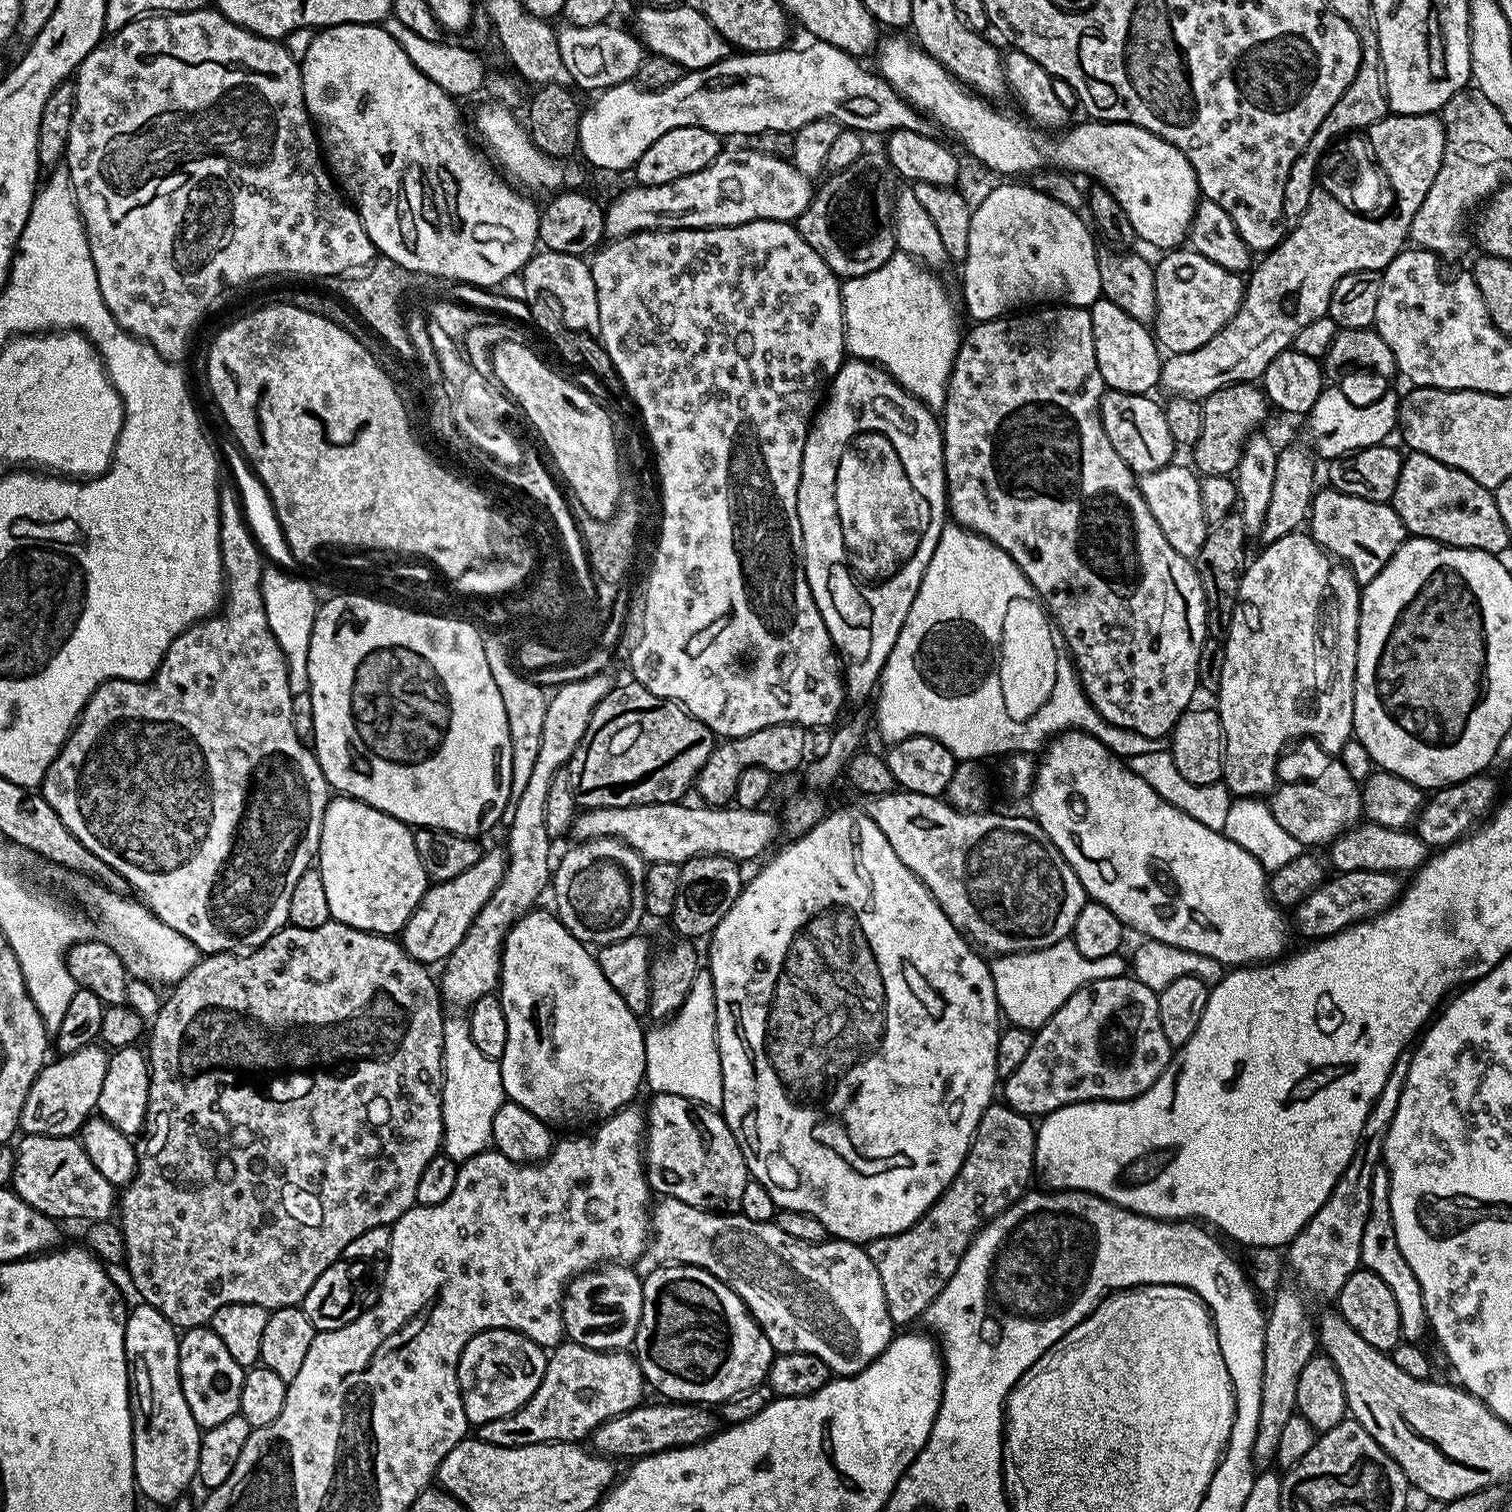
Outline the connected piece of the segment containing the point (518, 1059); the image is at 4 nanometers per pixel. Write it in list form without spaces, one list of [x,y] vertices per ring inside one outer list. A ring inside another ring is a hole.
[[[540,911],[525,912],[504,933],[504,942],[500,949],[498,995],[502,1002],[502,1014],[506,1014],[506,1050],[498,1063],[501,1070],[504,1095],[511,1103],[530,1110],[530,1114],[534,1114],[542,1121],[553,1122],[552,1120],[561,1120],[566,1127],[572,1128],[568,1130],[576,1130],[579,1129],[576,1127],[579,1126],[580,1120],[592,1120],[591,1122],[607,1120],[609,1116],[613,1116],[615,1112],[620,1112],[623,1108],[629,1107],[635,1101],[632,1099],[635,1098],[636,1091],[639,1090],[640,1084],[642,1088],[645,1083],[645,1029],[643,1027],[640,1028],[641,1017],[632,1012],[630,1006],[626,1006],[626,1002],[622,1002],[622,997],[619,996],[618,990],[614,990],[614,986],[610,986],[610,982],[606,982],[606,974],[602,974],[600,964],[590,951],[589,945],[583,944],[578,938],[574,938],[574,934],[570,934],[570,930],[566,930],[566,926],[560,921],[559,916],[551,911],[548,911],[549,913]]]

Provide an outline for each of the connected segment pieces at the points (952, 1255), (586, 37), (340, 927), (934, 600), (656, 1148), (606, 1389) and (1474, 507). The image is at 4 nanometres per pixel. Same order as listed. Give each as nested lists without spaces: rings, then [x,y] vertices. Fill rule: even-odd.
[[[989,1104],[982,1118],[978,1118],[972,1144],[968,1147],[958,1174],[926,1210],[926,1214],[922,1214],[922,1218],[918,1218],[918,1222],[912,1227],[898,1234],[867,1241],[866,1251],[870,1262],[874,1262],[874,1270],[878,1270],[878,1278],[882,1278],[882,1294],[886,1298],[886,1310],[893,1325],[908,1324],[911,1320],[919,1321],[924,1311],[934,1302],[934,1298],[938,1298],[946,1282],[950,1282],[950,1278],[954,1276],[962,1254],[976,1237],[976,1233],[999,1212],[1005,1212],[1016,1199],[1029,1191],[1031,1184],[1028,1183],[1031,1182],[1032,1176],[1034,1180],[1036,1163],[1036,1129],[1037,1125],[1029,1117],[1009,1108],[1007,1104]]]
[[[605,22],[577,28],[564,26],[564,29],[561,27],[557,31],[558,54],[562,54],[562,66],[570,70],[570,78],[576,88],[578,86],[595,93],[597,90],[635,81],[639,67],[646,57],[646,49],[633,33],[631,36],[620,28],[611,28],[612,26]]]
[[[330,919],[330,920],[328,920],[328,921],[326,921],[326,922],[325,922],[325,924],[323,924],[323,925],[322,925],[322,926],[314,926],[314,927],[313,927],[313,928],[293,928],[293,927],[291,927],[291,926],[285,926],[285,927],[283,927],[283,928],[279,928],[279,930],[278,930],[278,931],[277,931],[277,932],[276,932],[276,933],[275,933],[275,934],[273,934],[273,936],[272,936],[272,937],[271,937],[271,938],[269,938],[269,939],[268,939],[268,941],[266,941],[266,942],[265,942],[265,944],[263,944],[263,945],[262,945],[262,946],[261,946],[261,948],[254,948],[254,949],[251,949],[251,950],[248,950],[248,951],[245,951],[245,952],[244,952],[244,953],[243,953],[243,954],[241,954],[241,953],[240,953],[240,952],[217,952],[217,953],[215,953],[215,954],[208,954],[208,955],[205,955],[205,956],[204,956],[204,957],[203,957],[203,958],[202,958],[202,959],[200,959],[200,961],[199,961],[199,962],[197,962],[197,964],[196,964],[196,965],[194,965],[194,966],[193,966],[193,968],[192,968],[192,969],[191,969],[191,970],[190,970],[190,974],[186,974],[186,975],[185,975],[185,976],[184,976],[184,977],[183,977],[183,978],[182,978],[182,979],[181,979],[181,980],[180,980],[180,981],[178,981],[178,983],[176,983],[176,985],[174,985],[174,987],[173,987],[173,988],[172,988],[172,989],[171,989],[171,991],[172,991],[172,993],[170,993],[170,994],[169,994],[169,996],[168,996],[168,998],[167,998],[167,996],[166,996],[166,999],[165,999],[165,1000],[164,1000],[164,1001],[163,1001],[163,1003],[161,1003],[161,1006],[160,1006],[160,1013],[159,1013],[159,1014],[157,1014],[157,1016],[156,1016],[156,1018],[155,1018],[155,1019],[154,1019],[154,1020],[152,1020],[152,1021],[151,1021],[151,1024],[150,1024],[150,1035],[149,1035],[149,1036],[148,1036],[148,1037],[147,1037],[147,1040],[148,1040],[148,1039],[149,1039],[149,1040],[148,1040],[148,1046],[147,1046],[147,1045],[146,1045],[146,1055],[147,1055],[147,1059],[148,1059],[148,1066],[149,1066],[149,1069],[150,1069],[150,1094],[149,1094],[149,1095],[148,1095],[148,1109],[147,1109],[147,1110],[146,1110],[146,1114],[145,1114],[145,1115],[144,1115],[144,1131],[143,1131],[143,1133],[142,1133],[142,1135],[141,1135],[141,1136],[140,1136],[140,1137],[139,1137],[139,1140],[138,1140],[138,1143],[137,1143],[137,1144],[136,1144],[136,1145],[135,1145],[135,1147],[136,1147],[136,1156],[137,1156],[137,1168],[136,1168],[136,1173],[135,1173],[135,1174],[134,1174],[134,1175],[133,1175],[133,1178],[132,1178],[132,1180],[131,1180],[131,1181],[129,1181],[129,1183],[128,1183],[128,1184],[127,1184],[127,1187],[125,1187],[125,1188],[124,1188],[124,1189],[123,1189],[123,1191],[121,1191],[121,1192],[120,1192],[120,1193],[119,1193],[119,1196],[118,1196],[118,1223],[119,1223],[119,1226],[120,1226],[120,1229],[121,1229],[121,1230],[122,1230],[122,1234],[123,1234],[123,1235],[124,1235],[124,1245],[125,1245],[125,1246],[126,1246],[126,1254],[125,1254],[125,1255],[124,1255],[124,1264],[125,1264],[125,1265],[126,1265],[126,1269],[127,1269],[127,1268],[128,1268],[128,1276],[129,1276],[129,1278],[130,1278],[130,1279],[132,1279],[132,1284],[133,1284],[133,1286],[134,1286],[134,1287],[136,1287],[136,1292],[137,1292],[137,1294],[138,1294],[138,1295],[140,1295],[140,1297],[139,1297],[139,1299],[140,1299],[140,1300],[141,1300],[141,1301],[143,1301],[143,1303],[145,1303],[145,1304],[149,1304],[149,1306],[150,1306],[150,1307],[152,1307],[152,1308],[153,1308],[153,1309],[154,1309],[154,1310],[158,1310],[158,1311],[159,1311],[159,1312],[160,1312],[160,1313],[162,1313],[162,1314],[163,1314],[163,1315],[164,1315],[164,1316],[165,1316],[165,1318],[167,1318],[167,1320],[168,1320],[168,1321],[170,1321],[170,1323],[172,1323],[172,1325],[174,1325],[174,1326],[175,1326],[175,1327],[176,1327],[176,1328],[177,1328],[177,1329],[180,1329],[180,1330],[187,1330],[187,1329],[189,1329],[189,1328],[198,1328],[198,1327],[201,1327],[201,1326],[204,1326],[204,1325],[207,1325],[207,1324],[208,1324],[208,1323],[209,1323],[209,1321],[211,1321],[211,1318],[212,1318],[212,1315],[213,1315],[213,1314],[214,1314],[214,1313],[215,1313],[215,1312],[216,1312],[216,1311],[217,1311],[217,1310],[219,1310],[219,1308],[221,1308],[221,1307],[222,1307],[222,1306],[230,1306],[230,1305],[231,1305],[231,1304],[257,1304],[257,1305],[258,1305],[258,1306],[262,1306],[262,1307],[263,1307],[263,1308],[267,1308],[267,1309],[269,1309],[269,1310],[275,1310],[275,1309],[278,1309],[278,1308],[294,1308],[294,1307],[297,1307],[297,1306],[300,1306],[300,1305],[303,1305],[303,1303],[304,1303],[304,1299],[305,1299],[305,1298],[306,1298],[306,1294],[307,1294],[307,1293],[308,1293],[308,1291],[309,1291],[309,1290],[310,1290],[310,1286],[314,1286],[314,1282],[318,1282],[318,1278],[319,1278],[319,1277],[320,1277],[320,1275],[318,1275],[318,1274],[317,1274],[317,1273],[316,1273],[316,1156],[324,1156],[324,1146],[326,1146],[326,1142],[330,1142],[330,1140],[332,1140],[332,1136],[330,1136],[330,1134],[354,1134],[354,1140],[368,1140],[368,1142],[364,1142],[364,1148],[366,1148],[366,1152],[368,1152],[368,1148],[372,1148],[372,1146],[374,1146],[374,1142],[372,1142],[372,1140],[376,1140],[376,1138],[372,1138],[372,1136],[370,1136],[370,1132],[368,1132],[368,1130],[370,1130],[370,1128],[374,1128],[374,1120],[376,1120],[376,1118],[378,1118],[378,1120],[380,1120],[380,1118],[382,1118],[382,1122],[384,1122],[384,1124],[386,1124],[386,1126],[406,1126],[406,1124],[410,1124],[410,1122],[408,1122],[408,1120],[404,1120],[404,1122],[400,1122],[400,1120],[398,1120],[398,1118],[410,1118],[410,1116],[408,1116],[408,1114],[402,1114],[402,1116],[400,1116],[400,1110],[404,1110],[404,1112],[406,1112],[406,1110],[410,1110],[410,1106],[414,1106],[414,1102],[416,1102],[416,1108],[422,1108],[422,1114],[416,1114],[416,1120],[420,1120],[420,1118],[422,1118],[422,1130],[412,1130],[412,1132],[414,1132],[414,1134],[416,1134],[416,1132],[420,1132],[420,1134],[422,1134],[422,1136],[420,1136],[420,1138],[412,1138],[412,1140],[414,1140],[414,1144],[412,1144],[412,1150],[414,1150],[414,1152],[408,1152],[408,1150],[406,1150],[406,1152],[400,1152],[400,1156],[398,1156],[398,1162],[400,1162],[400,1166],[396,1166],[396,1170],[394,1170],[394,1172],[392,1172],[392,1174],[398,1174],[398,1176],[400,1176],[400,1178],[402,1178],[402,1180],[404,1180],[404,1184],[406,1184],[406,1186],[404,1186],[404,1184],[402,1184],[402,1190],[404,1190],[404,1188],[406,1188],[406,1190],[410,1190],[410,1188],[412,1188],[412,1184],[414,1184],[414,1182],[419,1182],[419,1180],[421,1180],[421,1179],[422,1179],[422,1170],[426,1170],[426,1166],[430,1166],[430,1162],[431,1162],[431,1161],[432,1161],[432,1160],[433,1160],[433,1158],[434,1158],[434,1157],[436,1157],[436,1156],[439,1156],[439,1155],[441,1155],[441,1152],[442,1152],[442,1145],[443,1145],[443,1143],[444,1143],[444,1140],[443,1140],[443,1098],[442,1098],[442,1096],[441,1096],[441,1083],[442,1083],[442,1073],[443,1073],[443,1070],[444,1070],[444,1066],[443,1066],[443,1024],[444,1024],[444,1022],[445,1022],[445,1019],[446,1019],[446,1012],[443,1012],[443,1010],[444,1010],[444,1011],[445,1011],[445,1009],[444,1009],[444,1008],[443,1008],[443,1007],[442,1007],[442,997],[441,997],[441,994],[440,994],[440,989],[439,989],[439,987],[438,987],[438,984],[437,984],[437,981],[436,981],[436,980],[435,980],[435,979],[434,979],[434,976],[431,976],[431,974],[430,974],[430,973],[428,973],[428,972],[431,972],[431,971],[429,971],[429,969],[428,969],[428,968],[427,968],[427,967],[425,967],[425,965],[423,965],[423,964],[420,964],[420,963],[419,963],[419,962],[417,962],[417,961],[416,961],[416,960],[415,960],[415,959],[414,959],[414,958],[410,958],[410,954],[409,954],[409,953],[408,953],[408,951],[407,951],[407,950],[406,950],[406,949],[404,949],[404,946],[403,946],[403,943],[400,943],[400,942],[397,942],[397,941],[396,941],[396,940],[395,940],[395,939],[393,939],[393,937],[391,937],[391,936],[377,936],[377,935],[376,935],[376,933],[374,933],[374,932],[363,932],[363,931],[362,931],[362,930],[358,930],[358,929],[357,929],[357,928],[351,928],[351,927],[350,927],[350,926],[346,926],[346,925],[345,925],[345,924],[343,924],[343,923],[342,923],[342,922],[338,922],[338,921],[337,921],[337,920],[334,920],[334,919]],[[394,1112],[396,1112],[396,1120],[398,1120],[398,1122],[394,1122],[394,1124],[388,1124],[388,1122],[390,1122],[390,1116],[394,1116]]]
[[[955,522],[945,523],[943,530],[940,531],[938,546],[924,571],[918,594],[910,606],[910,614],[906,614],[906,622],[898,634],[898,642],[894,642],[894,650],[890,650],[890,658],[886,658],[886,666],[880,675],[878,695],[874,700],[874,704],[876,702],[875,730],[877,728],[880,731],[881,738],[888,740],[889,745],[894,745],[911,736],[929,736],[942,742],[942,746],[946,746],[946,750],[950,750],[956,756],[957,761],[984,762],[987,761],[987,756],[1000,756],[1003,752],[1032,754],[1035,748],[1043,749],[1046,742],[1051,741],[1062,732],[1069,731],[1073,726],[1079,726],[1083,731],[1089,732],[1091,736],[1096,736],[1098,742],[1105,744],[1109,752],[1113,752],[1121,758],[1134,754],[1154,754],[1154,750],[1169,751],[1170,744],[1165,737],[1146,738],[1142,734],[1119,728],[1103,720],[1096,713],[1087,696],[1084,695],[1075,671],[1068,670],[1068,673],[1065,674],[1064,688],[1062,685],[1056,684],[1056,644],[1052,641],[1052,632],[1054,636],[1053,625],[1050,623],[1050,617],[1040,597],[1036,595],[1036,591],[1030,586],[1030,582],[1024,577],[1022,570],[1018,570],[1018,566],[1012,561],[1010,554],[1006,554],[1001,548],[994,546],[986,537],[980,536],[976,532],[969,532],[967,528],[961,528]]]
[[[657,1092],[651,1098],[653,1100],[646,1107],[646,1127],[642,1137],[644,1174],[648,1178],[649,1189],[657,1197],[669,1196],[709,1212],[728,1214],[739,1209],[742,1190],[746,1190],[750,1177],[742,1150],[723,1115],[717,1109],[696,1104],[678,1094]]]
[[[561,1342],[551,1349],[548,1365],[538,1390],[534,1390],[531,1398],[514,1415],[494,1418],[490,1422],[479,1425],[478,1439],[499,1448],[517,1448],[527,1444],[553,1442],[580,1442],[583,1441],[583,1436],[584,1439],[591,1437],[593,1430],[602,1422],[628,1412],[632,1408],[641,1407],[645,1399],[643,1398],[644,1388],[646,1389],[644,1375],[631,1351],[599,1352],[571,1342]]]
[[[1409,451],[1404,456],[1402,474],[1398,474],[1398,486],[1394,486],[1390,503],[1412,536],[1437,540],[1452,548],[1473,548],[1493,554],[1503,553],[1503,548],[1510,544],[1495,495],[1474,482],[1470,474],[1438,462],[1430,454]]]

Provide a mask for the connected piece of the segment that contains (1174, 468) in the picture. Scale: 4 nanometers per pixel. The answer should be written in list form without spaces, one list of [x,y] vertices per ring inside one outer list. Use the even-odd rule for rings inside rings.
[[[1173,462],[1153,472],[1143,473],[1139,477],[1140,493],[1150,506],[1150,514],[1154,514],[1154,522],[1162,526],[1162,534],[1166,534],[1166,542],[1178,550],[1178,554],[1195,558],[1198,550],[1202,550],[1202,542],[1206,542],[1209,522],[1202,510],[1201,477],[1191,467],[1183,468],[1179,462]]]

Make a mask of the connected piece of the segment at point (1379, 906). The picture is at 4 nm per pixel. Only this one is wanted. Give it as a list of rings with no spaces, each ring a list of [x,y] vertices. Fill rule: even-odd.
[[[1358,870],[1341,872],[1333,877],[1333,880],[1332,877],[1325,879],[1324,883],[1318,886],[1318,890],[1306,894],[1306,898],[1294,909],[1296,924],[1305,936],[1305,941],[1315,942],[1328,936],[1337,936],[1351,924],[1361,924],[1363,920],[1379,916],[1399,900],[1402,891],[1401,877],[1394,872]]]

